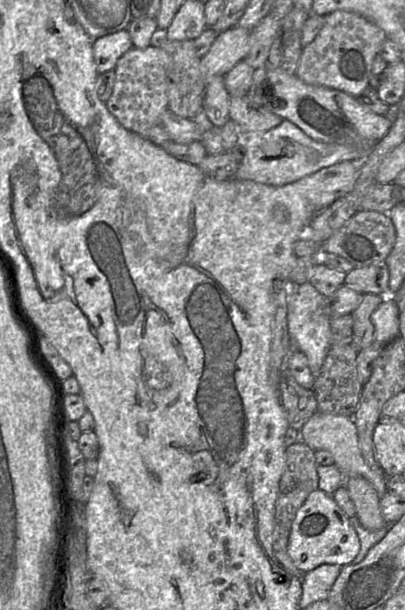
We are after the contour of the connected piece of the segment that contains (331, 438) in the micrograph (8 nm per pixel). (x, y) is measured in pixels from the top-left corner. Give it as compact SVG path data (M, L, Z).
M316 412L302 426L301 436L302 441L314 451L327 450L332 454L334 464L345 477L345 481L347 477L360 476L372 484L379 497L388 491L386 474L380 467L379 469L369 467L362 456L357 428L352 417Z

